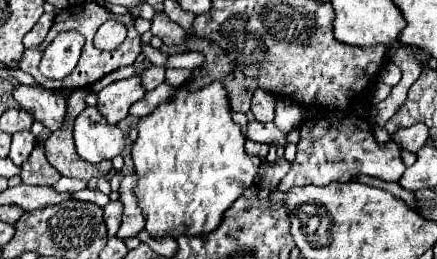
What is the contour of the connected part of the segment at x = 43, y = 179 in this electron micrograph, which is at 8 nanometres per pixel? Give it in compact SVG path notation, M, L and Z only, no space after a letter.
M37 143L29 159L21 165L21 179L27 185L55 185L59 181L59 171L51 167L45 159L43 143Z

